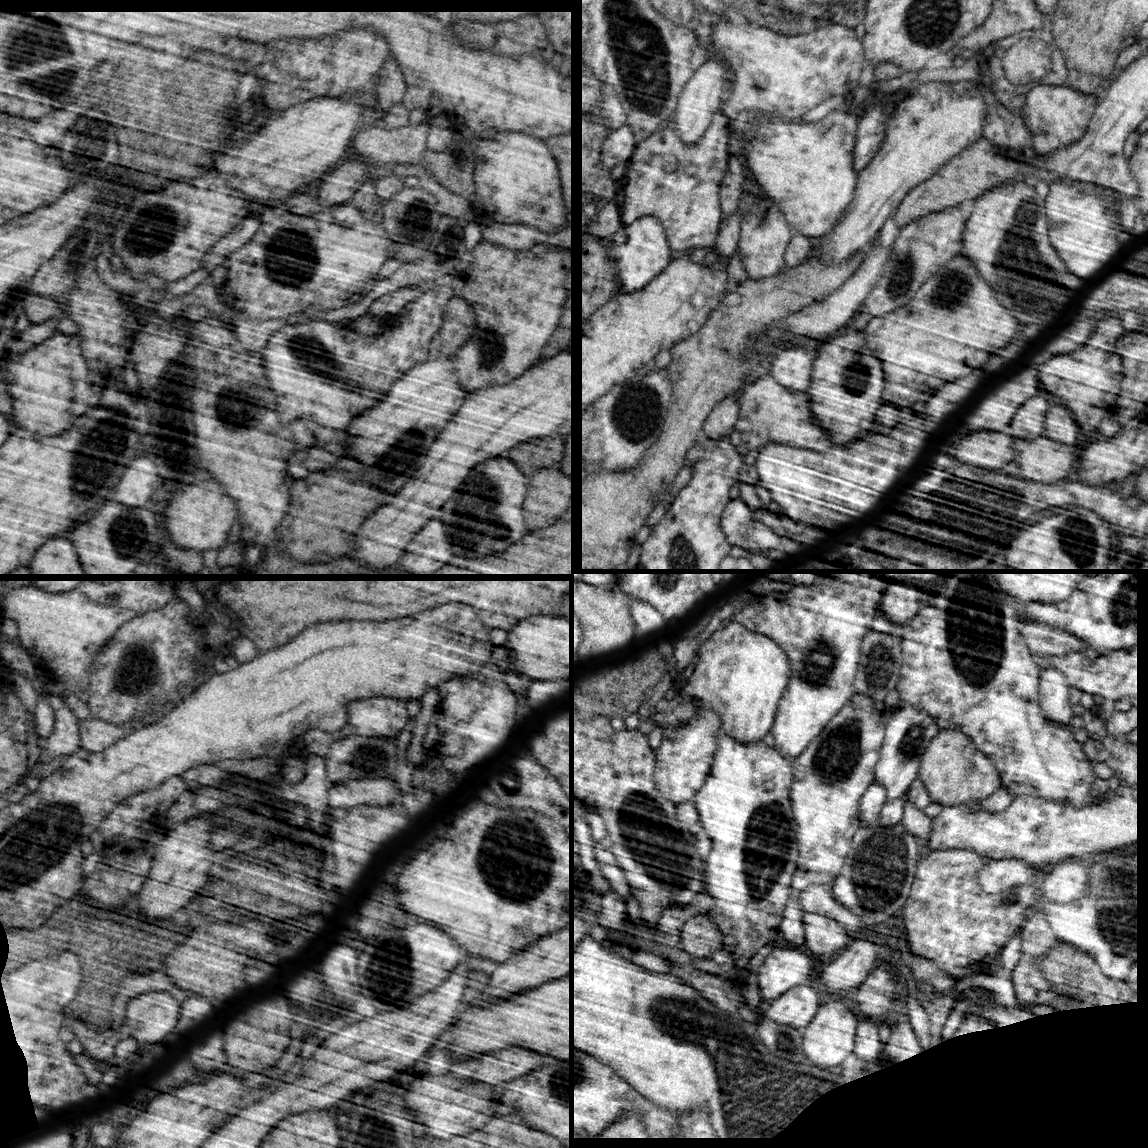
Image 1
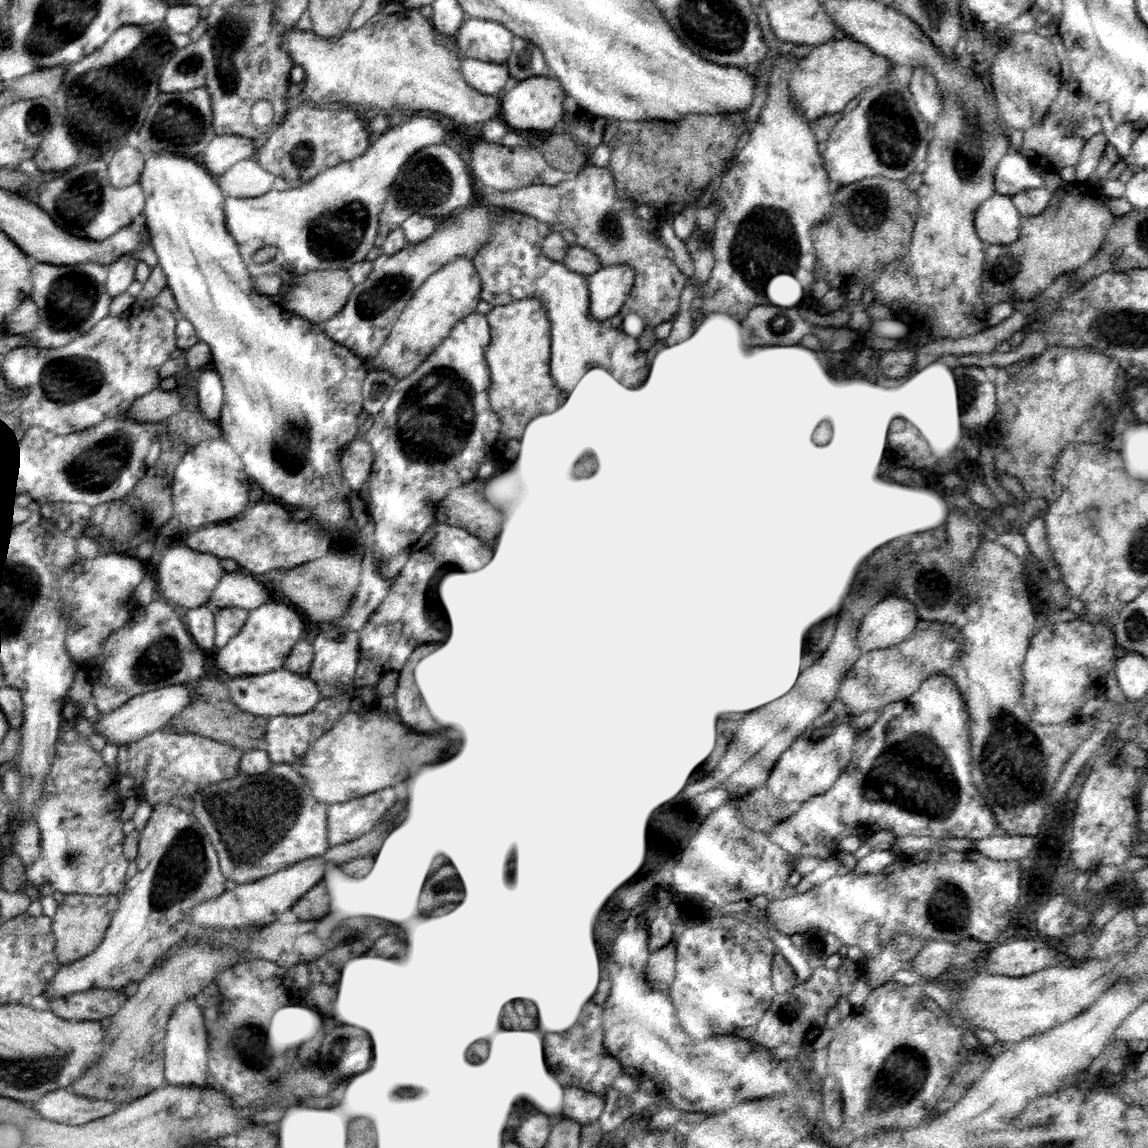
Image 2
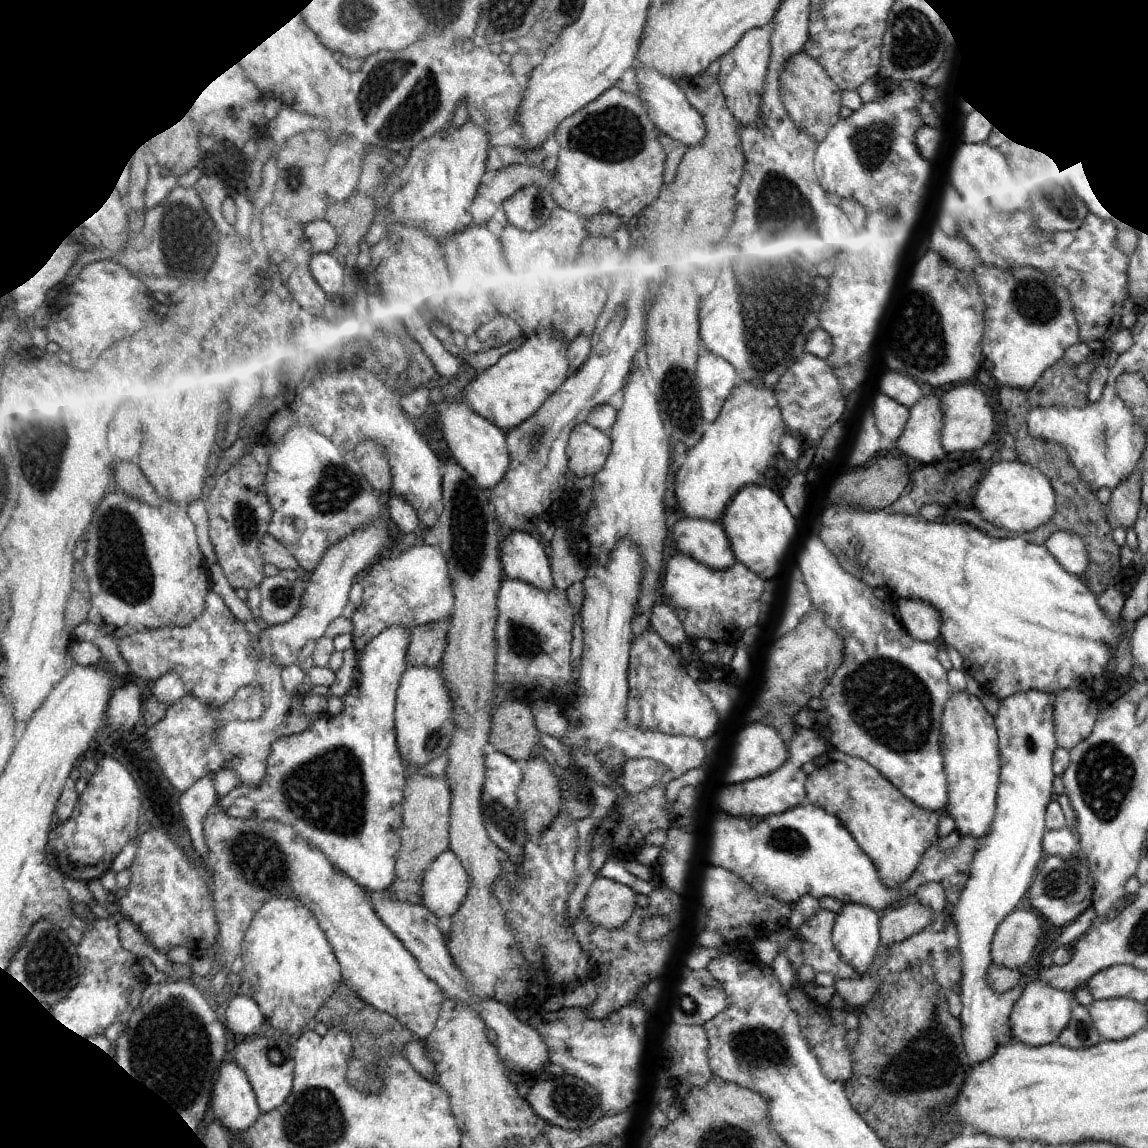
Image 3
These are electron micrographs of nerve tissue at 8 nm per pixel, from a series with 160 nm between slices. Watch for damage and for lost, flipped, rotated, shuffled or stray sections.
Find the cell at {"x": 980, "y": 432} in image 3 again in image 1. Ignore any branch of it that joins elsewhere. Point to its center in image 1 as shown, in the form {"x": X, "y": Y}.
{"x": 1041, "y": 459}

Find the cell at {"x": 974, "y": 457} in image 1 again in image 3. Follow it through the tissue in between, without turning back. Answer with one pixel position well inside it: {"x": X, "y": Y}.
{"x": 920, "y": 441}

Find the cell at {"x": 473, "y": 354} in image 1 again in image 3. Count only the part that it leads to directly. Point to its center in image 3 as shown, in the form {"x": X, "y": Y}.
{"x": 413, "y": 588}

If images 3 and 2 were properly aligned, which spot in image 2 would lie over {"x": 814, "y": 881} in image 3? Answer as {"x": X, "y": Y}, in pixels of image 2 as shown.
{"x": 610, "y": 337}

